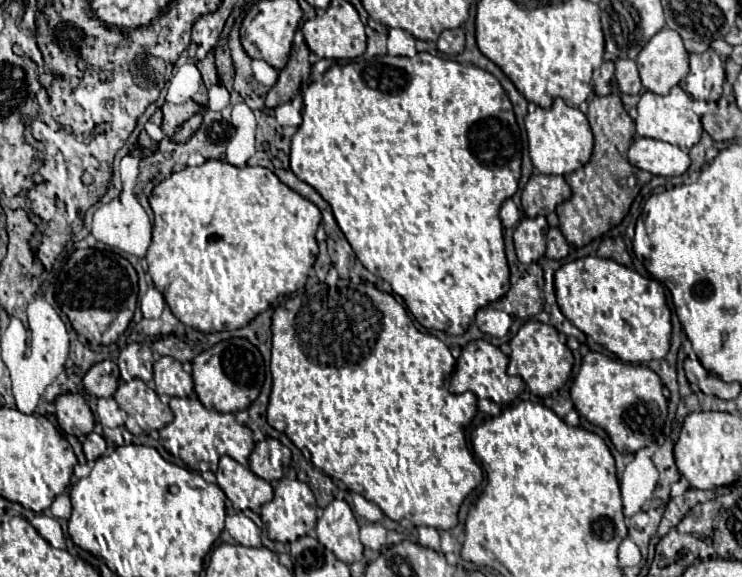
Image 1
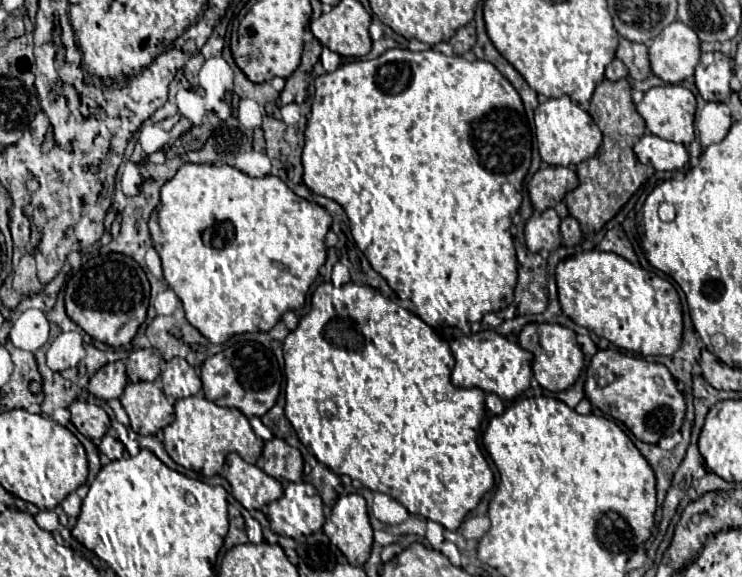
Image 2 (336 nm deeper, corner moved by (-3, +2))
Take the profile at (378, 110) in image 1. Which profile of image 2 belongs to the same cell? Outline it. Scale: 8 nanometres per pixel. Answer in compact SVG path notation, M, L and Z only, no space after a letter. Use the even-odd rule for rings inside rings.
M387 50L385 54L381 54L379 58L373 58L373 60L353 60L353 62L347 62L347 64L341 64L335 72L329 72L329 74L323 74L319 78L315 78L315 100L311 104L311 118L307 122L307 130L305 130L305 146L303 146L303 182L315 192L315 194L321 194L325 198L331 198L335 200L343 210L345 214L349 216L349 224L351 224L351 234L355 238L355 244L357 248L365 254L365 258L369 260L369 264L373 266L375 272L379 272L387 284L399 294L399 298L407 298L413 302L419 318L429 324L431 328L449 328L449 330L457 330L461 334L469 334L471 332L471 324L473 322L479 322L483 318L483 314L487 312L495 312L495 310L501 310L501 308L507 308L511 302L513 302L513 290L515 290L515 284L517 284L517 258L515 258L515 248L513 248L513 238L511 238L511 232L509 232L509 226L511 226L511 218L513 214L519 210L521 206L521 190L523 190L523 178L529 170L529 164L531 164L531 130L529 130L529 124L527 124L527 116L525 116L525 110L523 110L523 102L517 94L517 90L509 84L509 80L489 62L485 60L465 60L463 56L445 56L441 52L435 52L435 50L425 50L425 52L411 52L411 50Z

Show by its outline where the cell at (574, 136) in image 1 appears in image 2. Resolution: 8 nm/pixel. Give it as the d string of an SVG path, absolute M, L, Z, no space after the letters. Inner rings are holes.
M567 96L549 98L535 108L535 134L543 162L551 166L575 166L597 154L601 146L601 130L593 118L573 104Z

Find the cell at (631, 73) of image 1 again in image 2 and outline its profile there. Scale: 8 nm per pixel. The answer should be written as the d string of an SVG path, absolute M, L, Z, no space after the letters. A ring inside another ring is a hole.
M621 40L617 48L617 58L627 66L629 76L633 80L647 80L651 76L651 66L649 66L645 44Z

